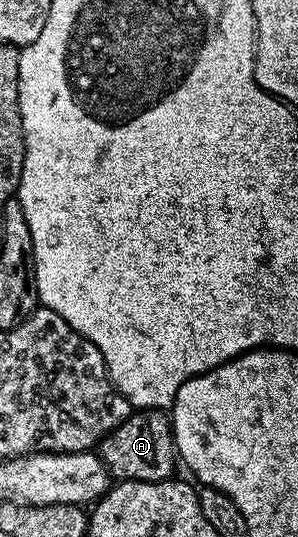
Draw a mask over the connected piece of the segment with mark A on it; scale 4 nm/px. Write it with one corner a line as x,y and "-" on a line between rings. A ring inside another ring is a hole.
136,410
98,445
100,460
117,481
141,480
158,482
169,479
178,468
176,440
172,436
172,421
160,410

